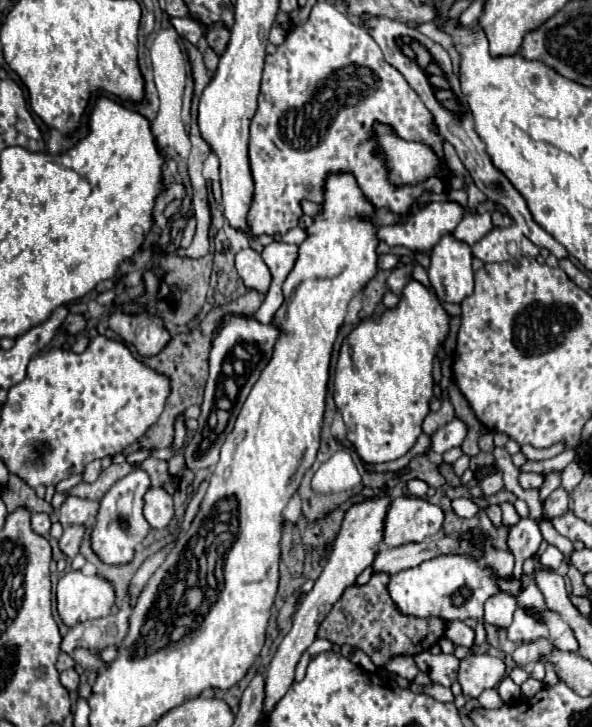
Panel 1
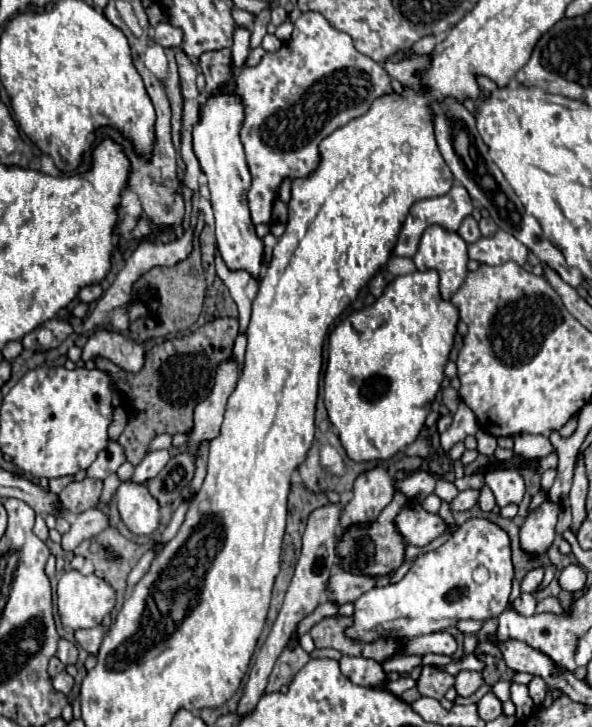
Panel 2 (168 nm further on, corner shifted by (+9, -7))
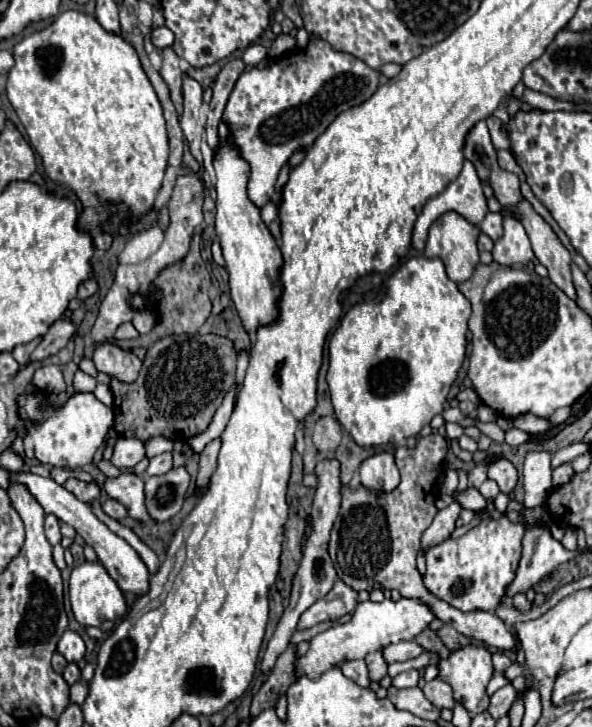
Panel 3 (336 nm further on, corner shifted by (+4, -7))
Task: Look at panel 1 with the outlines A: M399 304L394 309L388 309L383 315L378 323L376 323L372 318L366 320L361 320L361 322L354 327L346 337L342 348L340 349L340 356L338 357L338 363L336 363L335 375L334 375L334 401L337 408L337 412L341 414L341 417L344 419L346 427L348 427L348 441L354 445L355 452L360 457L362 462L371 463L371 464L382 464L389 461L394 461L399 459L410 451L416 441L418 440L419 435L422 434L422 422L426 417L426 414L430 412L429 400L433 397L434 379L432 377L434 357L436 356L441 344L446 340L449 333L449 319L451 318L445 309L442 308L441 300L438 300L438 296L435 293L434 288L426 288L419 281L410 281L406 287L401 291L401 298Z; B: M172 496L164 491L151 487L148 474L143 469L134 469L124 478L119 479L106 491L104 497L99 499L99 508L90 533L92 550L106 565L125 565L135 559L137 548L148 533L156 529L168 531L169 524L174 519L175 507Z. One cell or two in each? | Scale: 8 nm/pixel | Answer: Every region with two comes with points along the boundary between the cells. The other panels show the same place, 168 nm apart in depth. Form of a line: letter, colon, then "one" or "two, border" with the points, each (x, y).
A: one
B: two, border (150, 485), (143, 495), (143, 515), (152, 531)

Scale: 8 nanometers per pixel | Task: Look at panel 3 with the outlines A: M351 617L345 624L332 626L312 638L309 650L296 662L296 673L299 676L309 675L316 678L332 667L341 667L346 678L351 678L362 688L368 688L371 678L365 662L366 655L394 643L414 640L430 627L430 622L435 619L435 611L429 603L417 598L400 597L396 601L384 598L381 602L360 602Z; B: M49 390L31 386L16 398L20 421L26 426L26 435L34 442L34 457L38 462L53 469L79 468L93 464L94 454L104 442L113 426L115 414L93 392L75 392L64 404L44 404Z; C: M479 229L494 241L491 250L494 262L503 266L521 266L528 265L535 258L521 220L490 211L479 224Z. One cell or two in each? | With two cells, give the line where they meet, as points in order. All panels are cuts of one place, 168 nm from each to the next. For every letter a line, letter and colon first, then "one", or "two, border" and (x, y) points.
A: two, border (364, 659), (349, 659), (340, 666)
B: one
C: two, border (504, 217), (502, 233), (494, 241)

